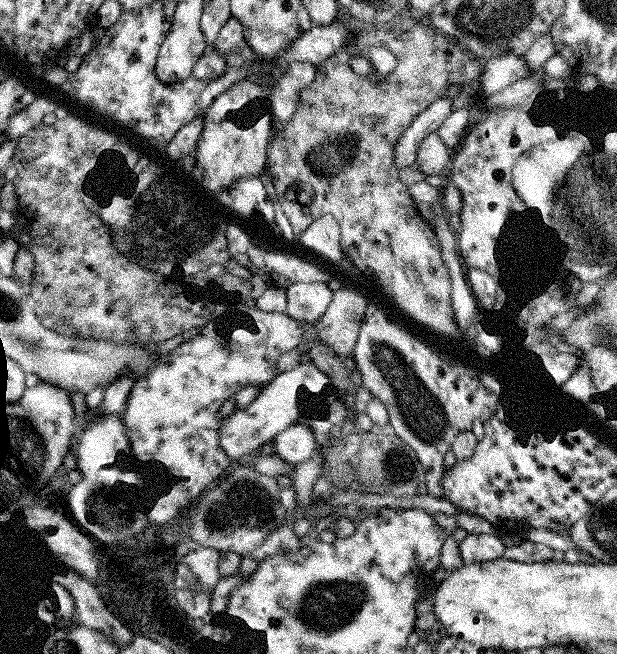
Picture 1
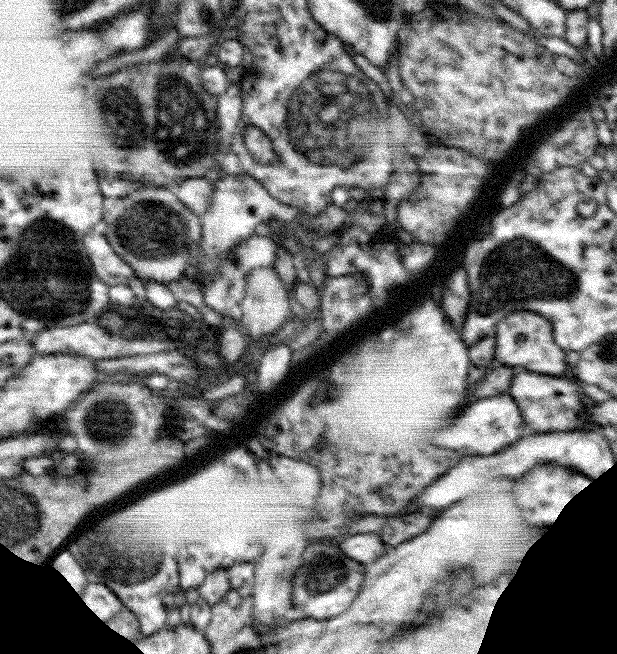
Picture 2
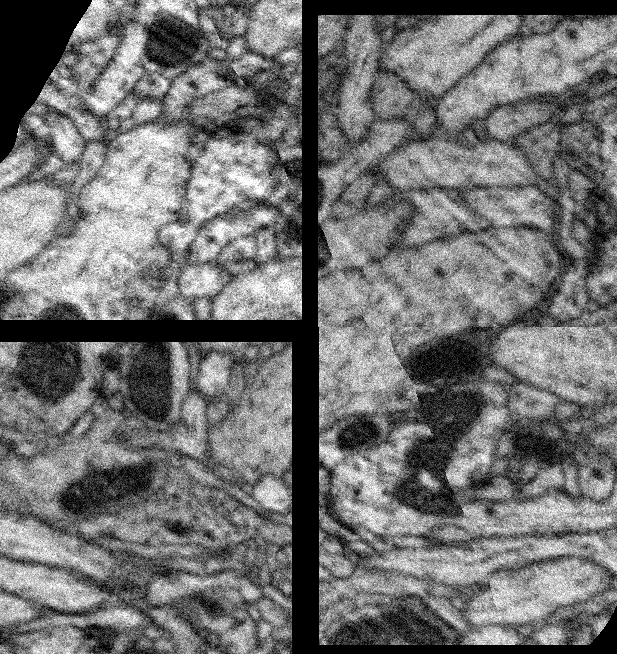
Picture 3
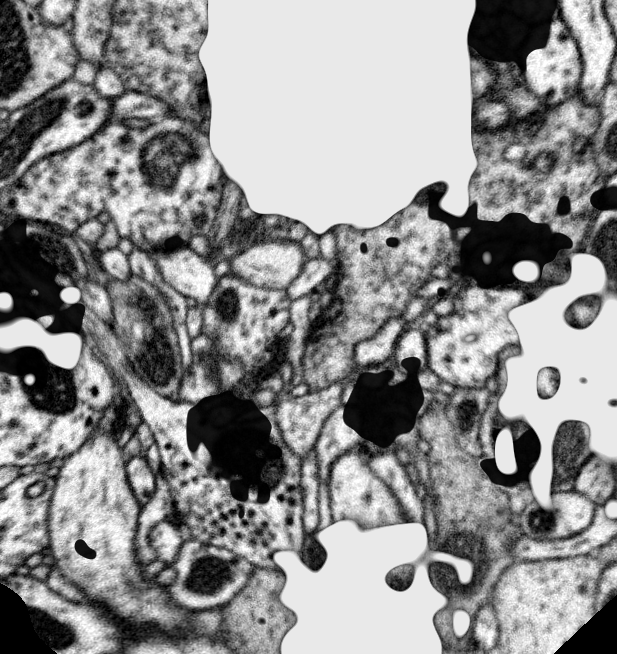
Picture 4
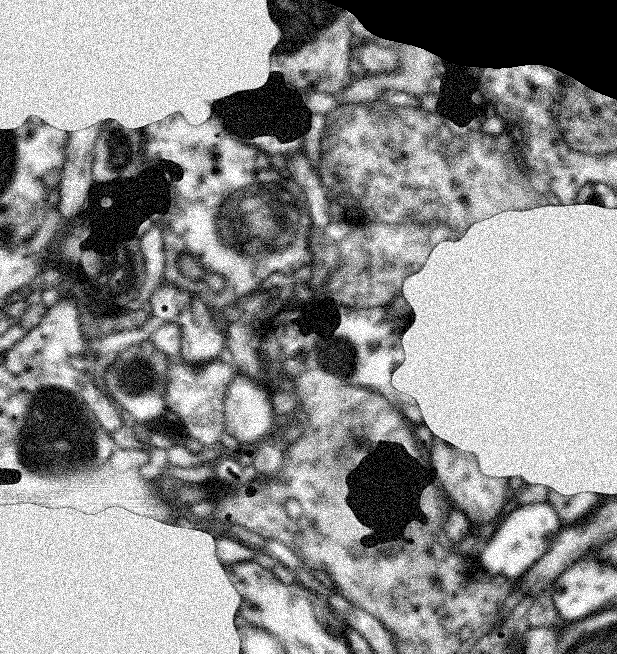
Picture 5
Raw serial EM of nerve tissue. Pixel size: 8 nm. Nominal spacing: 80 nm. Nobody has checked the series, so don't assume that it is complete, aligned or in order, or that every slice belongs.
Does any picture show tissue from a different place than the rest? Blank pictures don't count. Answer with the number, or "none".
3

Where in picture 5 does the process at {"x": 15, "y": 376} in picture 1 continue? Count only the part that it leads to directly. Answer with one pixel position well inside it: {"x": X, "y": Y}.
{"x": 374, "y": 58}

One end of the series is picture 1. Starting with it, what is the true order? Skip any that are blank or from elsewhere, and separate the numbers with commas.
1, 4, 5, 2

